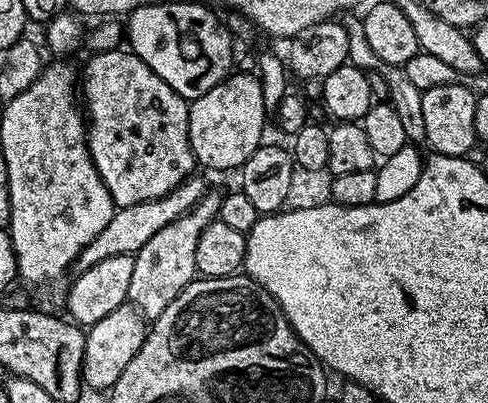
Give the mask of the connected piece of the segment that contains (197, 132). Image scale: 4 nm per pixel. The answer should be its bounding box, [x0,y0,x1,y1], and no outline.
[189,71,267,172]

